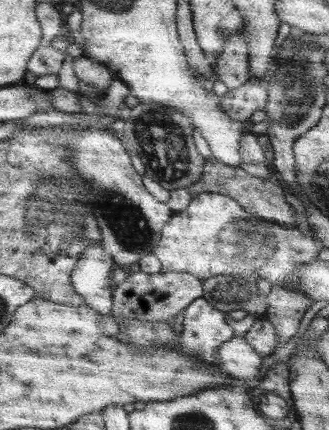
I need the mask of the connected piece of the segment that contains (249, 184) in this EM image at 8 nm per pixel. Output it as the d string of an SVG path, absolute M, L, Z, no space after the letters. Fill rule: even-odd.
M208 158L208 164L204 168L204 174L202 174L202 180L196 182L196 186L188 186L190 190L190 198L194 200L196 196L204 194L204 192L214 192L214 194L224 194L224 196L232 196L234 200L238 200L248 212L256 214L256 216L262 216L266 220L274 220L286 228L296 228L296 216L294 216L294 208L286 202L286 196L284 196L284 190L280 186L280 180L278 180L280 174L272 174L272 178L264 180L264 178L256 178L256 176L250 176L246 170L242 168L232 168L216 158Z

